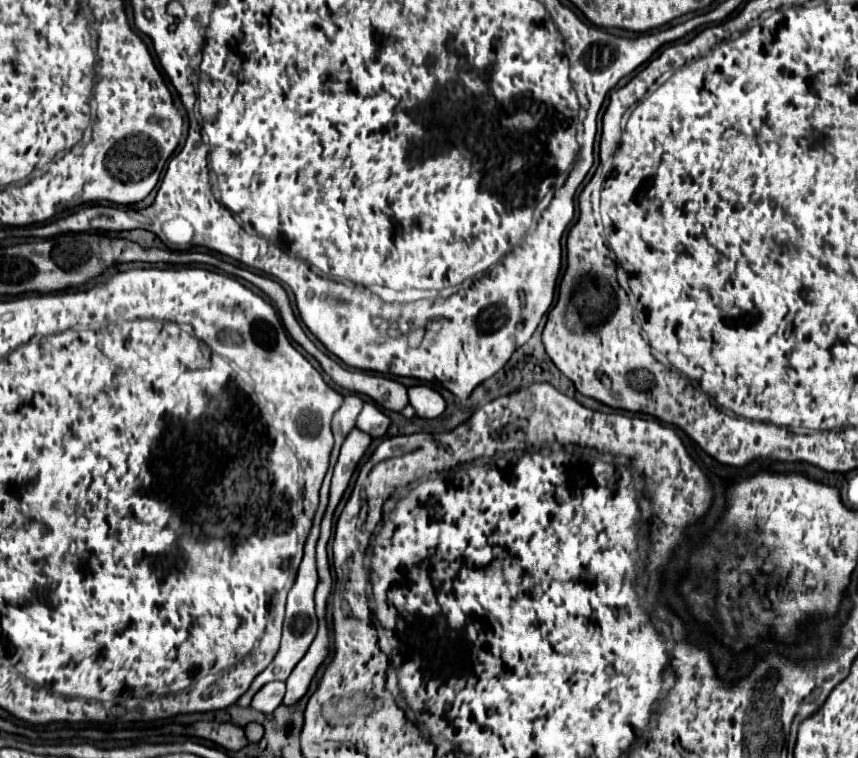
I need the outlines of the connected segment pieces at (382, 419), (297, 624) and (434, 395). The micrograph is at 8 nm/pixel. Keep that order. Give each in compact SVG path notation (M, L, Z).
M365 404L357 418L357 428L365 430L373 438L381 438L389 428L389 418L375 404Z
M317 526L309 532L307 536L307 542L305 542L305 556L303 556L303 562L299 566L299 572L297 572L297 578L295 578L295 584L289 592L289 598L287 598L287 614L285 614L285 622L283 622L283 638L281 638L281 646L279 646L279 652L275 654L273 662L251 682L249 690L237 700L237 706L249 706L253 694L267 682L273 682L273 680L287 680L289 672L295 668L295 664L305 656L307 648L311 646L315 634L317 634L317 616L315 616L315 606L313 606L313 594L315 594L315 586L317 586L317 568L315 568L315 544L317 544L317 538L319 538L319 530Z
M427 386L409 388L409 404L415 408L419 418L437 418L445 410L445 400L441 394Z

